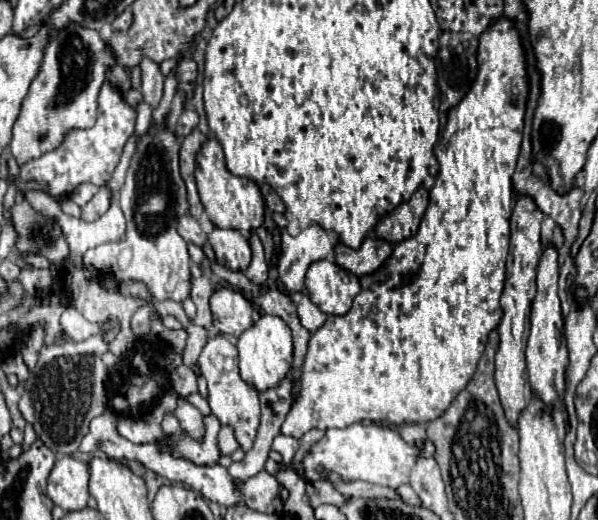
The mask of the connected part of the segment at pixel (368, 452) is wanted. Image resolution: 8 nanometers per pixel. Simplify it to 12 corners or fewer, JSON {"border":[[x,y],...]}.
{"border":[[389,427],[327,429],[303,465],[397,489],[417,449]]}

